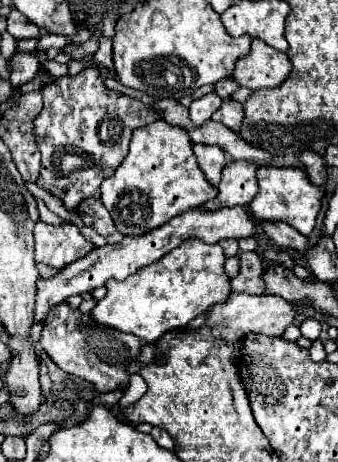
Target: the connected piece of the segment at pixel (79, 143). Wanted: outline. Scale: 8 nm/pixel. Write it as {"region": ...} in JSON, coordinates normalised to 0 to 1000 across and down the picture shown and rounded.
{"region":[[[251,147],[222,169],[163,169],[121,203],[133,229],[98,264],[104,312],[121,329],[109,403],[175,429],[198,455],[222,455],[251,429],[293,429],[299,394],[376,338],[393,281],[476,255],[459,229],[429,229],[346,195],[322,195],[281,147]]]}

